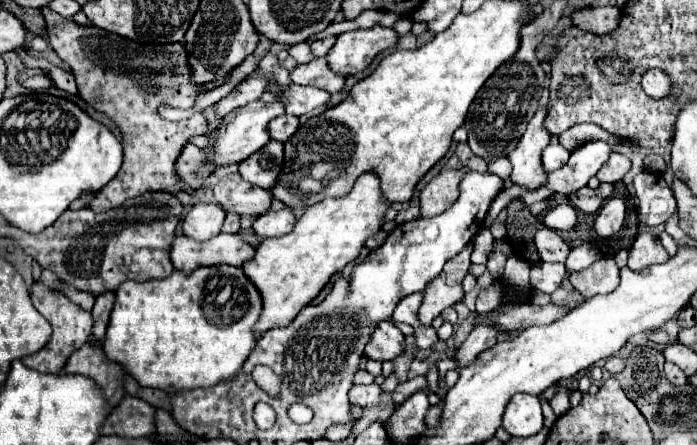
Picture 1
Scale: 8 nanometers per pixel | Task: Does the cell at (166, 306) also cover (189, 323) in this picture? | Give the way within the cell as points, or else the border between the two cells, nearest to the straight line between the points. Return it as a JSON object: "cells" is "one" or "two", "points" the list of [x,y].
{"cells":"one","points":[[172,313]]}

